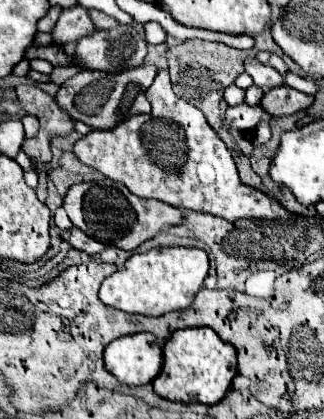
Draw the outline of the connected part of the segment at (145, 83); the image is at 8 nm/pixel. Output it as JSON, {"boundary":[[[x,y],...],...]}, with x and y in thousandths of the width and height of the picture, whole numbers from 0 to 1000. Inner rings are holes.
{"boundary":[[[441,150],[429,160],[404,160],[367,174],[318,174],[318,169],[275,169],[250,165],[231,184],[201,193],[170,227],[176,246],[219,270],[238,289],[269,294],[287,308],[306,313],[336,313],[361,303],[367,289],[392,284],[392,274],[435,274],[435,270],[466,270],[466,251],[448,236],[448,217],[466,208],[472,189],[485,179],[485,160]]]}

